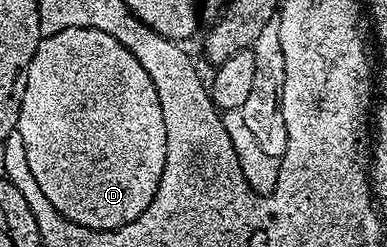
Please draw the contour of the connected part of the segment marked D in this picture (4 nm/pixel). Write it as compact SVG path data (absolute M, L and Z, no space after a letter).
M62 29L62 33L45 35L41 38L38 49L34 53L34 61L30 61L30 69L26 77L26 93L22 93L22 105L18 113L16 129L22 133L22 145L26 145L26 162L30 164L30 173L34 173L34 181L38 181L38 189L46 193L46 201L58 209L64 219L74 221L91 231L116 231L122 225L130 225L154 201L154 193L158 193L158 185L162 181L162 169L166 165L166 121L162 121L162 101L158 101L158 89L154 89L154 81L150 81L150 73L142 69L142 64L121 45L110 33L102 33L102 29Z

